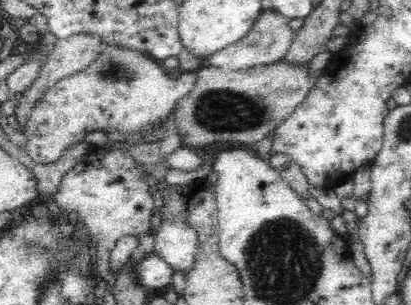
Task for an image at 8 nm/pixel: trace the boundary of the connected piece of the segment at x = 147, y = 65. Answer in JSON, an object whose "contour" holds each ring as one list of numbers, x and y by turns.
{"contour":[[103,44,99,56,85,70,61,78,43,94,43,100,35,102,22,131,28,139,28,144,23,150,26,150,28,156,38,164,53,164,61,158,65,150,77,146,77,142,85,142,85,133,92,130,107,132,109,129,117,129,135,138,137,135,151,133,157,123,167,119,177,102,191,92,195,82,197,82,195,72,184,71,181,78,171,79,161,61,148,54,128,48,123,50,114,44]]}

